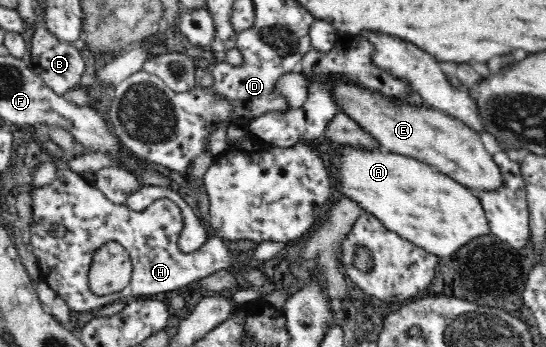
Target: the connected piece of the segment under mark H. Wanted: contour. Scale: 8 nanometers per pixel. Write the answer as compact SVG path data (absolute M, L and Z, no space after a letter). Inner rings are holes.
M45 142L41 146L49 151L50 155L58 157L59 161L55 163L59 167L57 178L50 184L35 188L30 187L28 193L32 198L32 223L30 231L31 244L33 245L33 254L38 258L40 266L40 279L50 286L62 299L68 304L71 310L78 313L81 311L97 311L105 305L115 301L128 301L136 298L150 298L159 293L168 296L175 294L176 290L191 285L208 275L215 274L221 270L230 270L235 268L234 272L239 272L248 283L253 287L262 287L269 285L269 278L259 268L242 266L231 255L224 241L214 236L208 238L206 243L196 249L193 253L181 253L178 248L178 239L183 229L183 218L181 210L170 200L160 199L144 212L136 212L129 209L126 205L111 203L98 190L96 185L86 180L81 174L68 168L70 158L64 153L60 146L53 142ZM107 241L116 241L123 245L130 254L133 266L133 273L129 284L118 293L111 293L105 296L97 296L92 293L88 287L88 273L92 264L92 259L97 253L98 247Z

